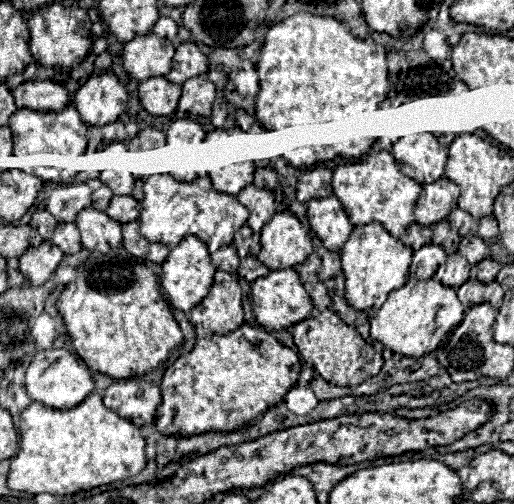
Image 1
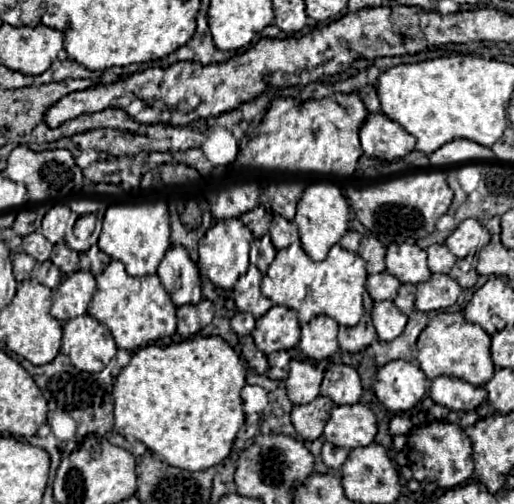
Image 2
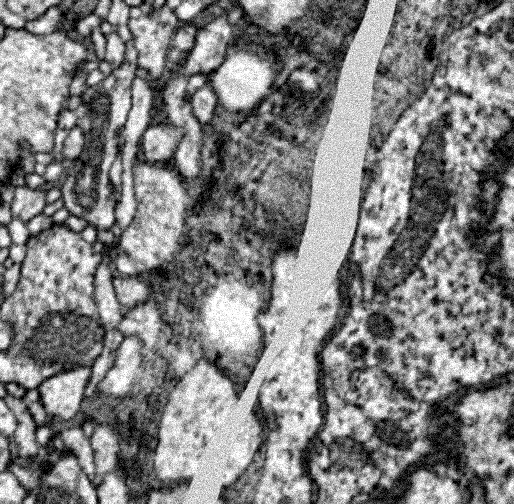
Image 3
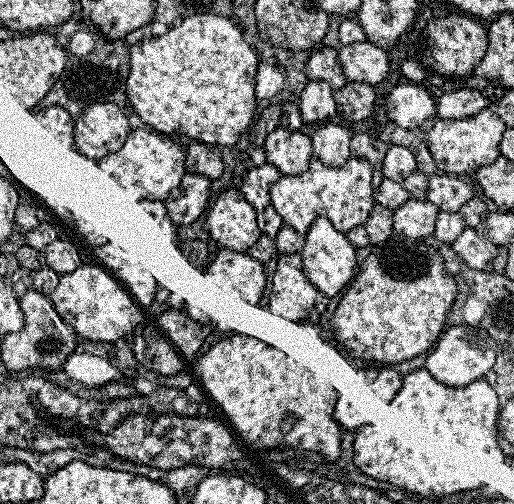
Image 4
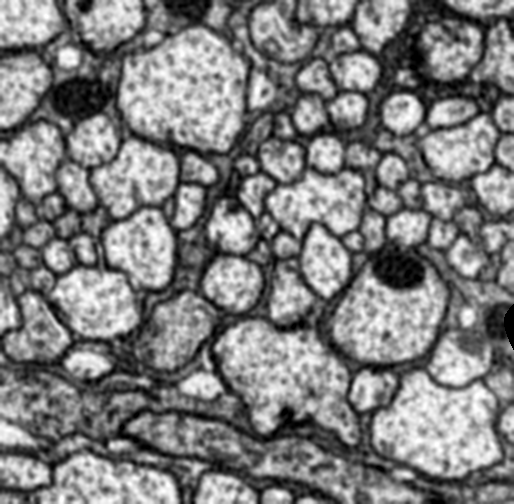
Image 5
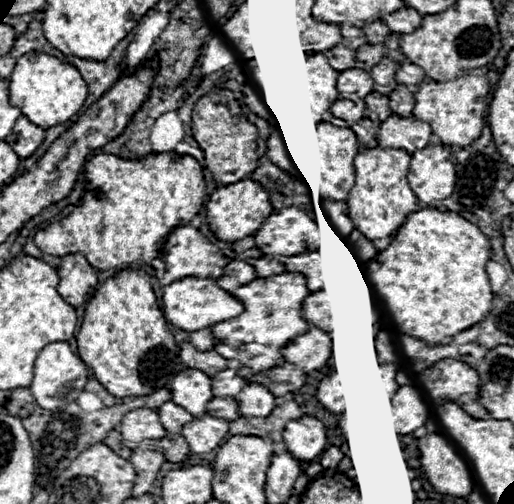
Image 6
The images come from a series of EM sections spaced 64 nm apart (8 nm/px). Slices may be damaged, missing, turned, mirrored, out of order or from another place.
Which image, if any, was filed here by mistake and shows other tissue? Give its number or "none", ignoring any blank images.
3

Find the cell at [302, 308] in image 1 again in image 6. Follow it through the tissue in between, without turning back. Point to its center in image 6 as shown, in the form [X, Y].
[237, 210]

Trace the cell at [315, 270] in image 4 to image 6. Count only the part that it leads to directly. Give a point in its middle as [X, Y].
[191, 305]

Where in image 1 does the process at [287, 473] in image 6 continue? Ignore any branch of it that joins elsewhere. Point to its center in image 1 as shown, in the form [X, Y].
[47, 96]

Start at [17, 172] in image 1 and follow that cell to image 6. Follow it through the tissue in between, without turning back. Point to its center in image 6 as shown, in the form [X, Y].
[184, 490]

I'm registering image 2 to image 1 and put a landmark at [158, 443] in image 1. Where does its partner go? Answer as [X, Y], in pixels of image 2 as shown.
[366, 94]

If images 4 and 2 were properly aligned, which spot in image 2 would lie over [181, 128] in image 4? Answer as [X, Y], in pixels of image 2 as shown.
[169, 352]

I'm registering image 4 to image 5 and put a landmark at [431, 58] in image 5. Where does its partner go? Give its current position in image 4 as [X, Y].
[434, 53]

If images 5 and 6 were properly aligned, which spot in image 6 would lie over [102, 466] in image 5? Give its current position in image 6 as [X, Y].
[141, 6]

